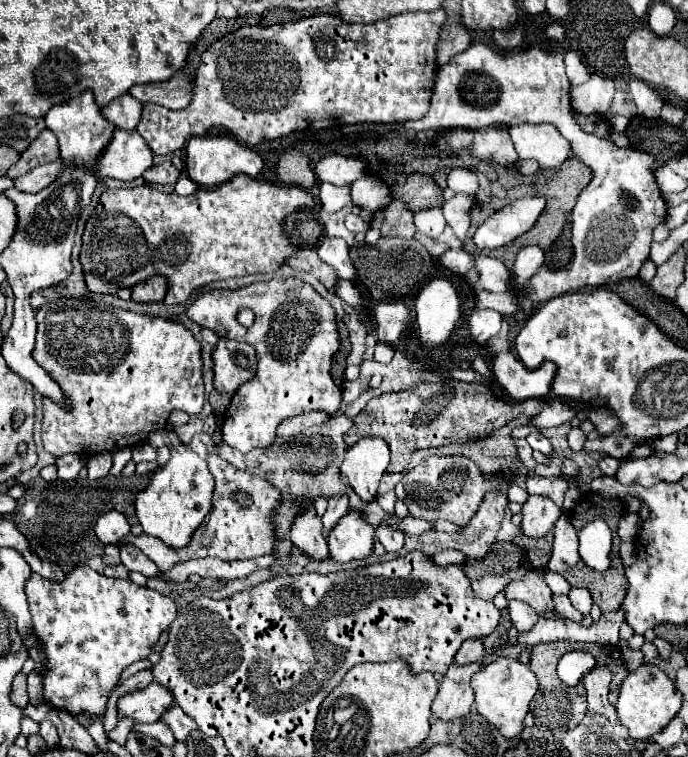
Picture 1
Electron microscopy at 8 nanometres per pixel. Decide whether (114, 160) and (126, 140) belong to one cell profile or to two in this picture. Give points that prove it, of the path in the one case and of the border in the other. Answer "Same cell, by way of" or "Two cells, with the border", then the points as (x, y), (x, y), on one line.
Same cell, by way of (120, 148)

